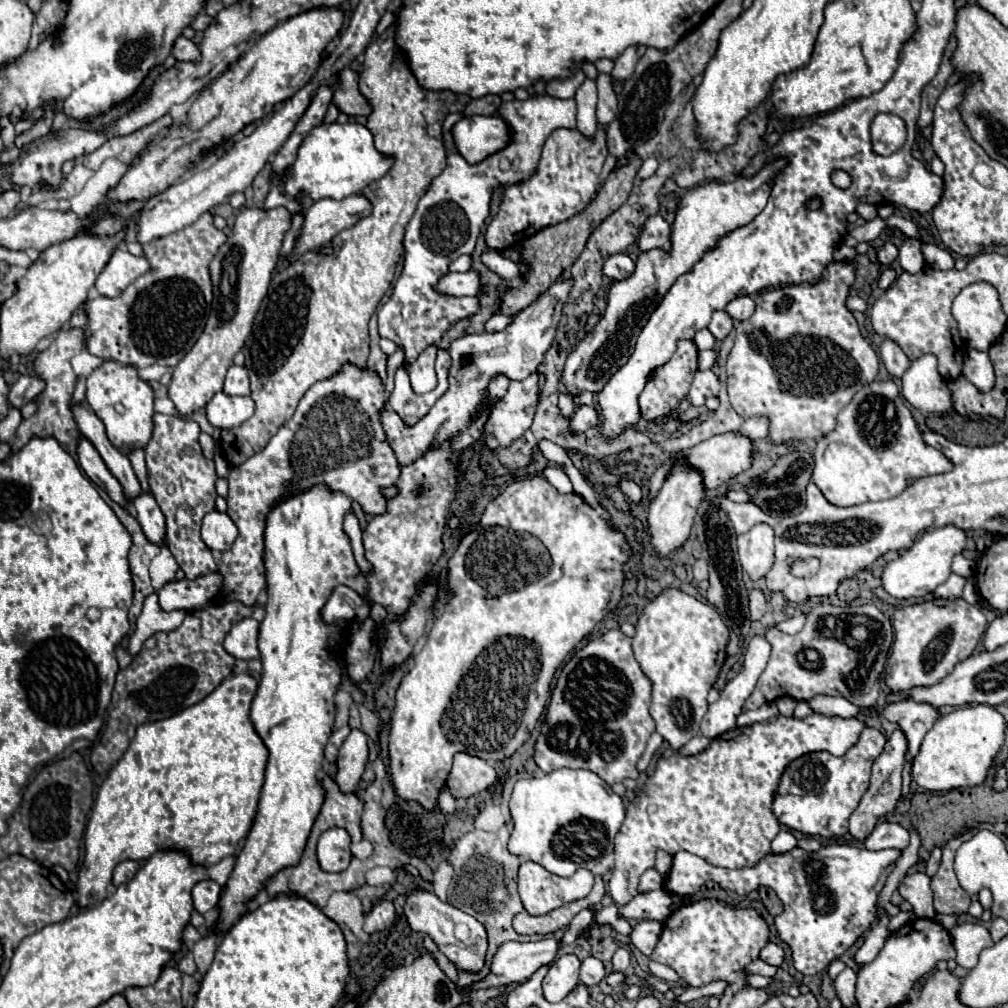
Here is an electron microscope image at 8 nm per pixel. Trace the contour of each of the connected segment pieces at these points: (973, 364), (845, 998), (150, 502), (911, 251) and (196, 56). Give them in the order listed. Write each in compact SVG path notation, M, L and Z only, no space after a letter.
M970 349L965 356L968 357L964 358L962 375L982 392L991 390L995 384L995 374L988 351Z
M845 968L837 978L835 978L835 988L837 996L841 998L843 1006L853 1006L855 1004L855 980L857 974L851 968Z
M141 494L139 498L135 498L133 506L135 506L137 520L139 520L147 540L151 540L151 544L157 544L157 546L165 548L165 516L159 510L153 496L151 494Z
M907 238L907 240L899 246L899 264L901 264L901 268L903 268L905 272L909 272L909 274L915 274L915 272L919 272L919 270L925 266L919 240Z
M179 36L175 42L175 48L171 52L177 60L185 60L185 62L199 62L201 60L201 52L197 48L195 42L187 40L185 36Z

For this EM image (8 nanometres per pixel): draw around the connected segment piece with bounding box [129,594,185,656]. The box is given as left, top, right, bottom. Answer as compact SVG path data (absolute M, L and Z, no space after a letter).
M157 594L147 596L143 610L137 618L137 628L135 634L129 638L129 654L137 654L139 648L143 646L143 642L153 636L155 632L171 632L175 628L179 628L179 624L183 622L185 612L183 610L173 610L173 612L165 612L159 606Z

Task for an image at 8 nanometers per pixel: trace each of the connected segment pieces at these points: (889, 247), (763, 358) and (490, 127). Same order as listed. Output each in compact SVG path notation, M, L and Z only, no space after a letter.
M885 242L879 250L877 250L877 258L883 266L891 266L893 260L897 258L897 246L891 244L891 242Z
M833 262L825 272L823 272L823 280L815 282L815 284L791 284L791 286L781 286L781 288L771 288L765 292L759 292L755 296L755 312L751 318L743 320L737 324L735 332L735 346L727 358L727 392L729 392L729 400L731 406L735 408L737 414L741 414L743 418L751 418L757 414L769 416L771 426L769 426L769 436L773 442L789 442L789 440L809 440L809 438L821 438L827 432L831 432L835 428L835 418L837 414L851 402L851 398L855 396L855 392L859 392L859 388L863 388L865 384L871 384L877 376L879 370L879 360L875 350L865 342L865 338L859 332L859 326L853 318L853 314L847 310L845 306L845 298L849 296L849 288L855 282L855 268L851 262Z
M465 116L455 124L453 138L469 164L479 164L511 142L507 122L501 116Z

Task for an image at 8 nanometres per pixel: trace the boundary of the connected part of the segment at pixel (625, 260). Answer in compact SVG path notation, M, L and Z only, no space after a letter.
M613 254L603 266L603 274L611 280L625 280L635 272L635 262L627 254Z

